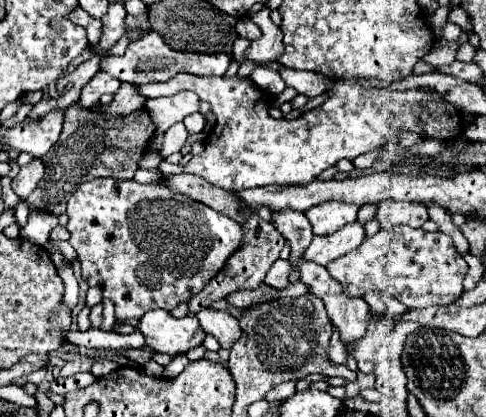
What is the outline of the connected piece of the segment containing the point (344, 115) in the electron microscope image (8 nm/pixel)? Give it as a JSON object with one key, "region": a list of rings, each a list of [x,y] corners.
{"region":[[[178,73],[166,83],[148,83],[142,85],[138,91],[146,97],[158,95],[174,95],[180,89],[194,91],[202,101],[210,103],[210,111],[216,117],[214,131],[204,141],[204,151],[190,159],[184,167],[184,173],[198,175],[208,183],[214,183],[226,191],[234,189],[248,189],[248,187],[264,187],[264,185],[308,185],[312,183],[324,169],[336,165],[340,159],[356,159],[362,153],[368,153],[376,147],[386,143],[398,143],[398,131],[414,131],[420,137],[434,137],[440,141],[452,141],[462,131],[462,117],[458,109],[448,103],[438,93],[424,93],[422,89],[412,91],[392,91],[392,89],[364,89],[340,79],[332,85],[332,97],[324,101],[314,111],[304,113],[298,119],[272,119],[268,115],[268,93],[262,91],[252,79],[248,77],[200,77],[190,73]]]}

